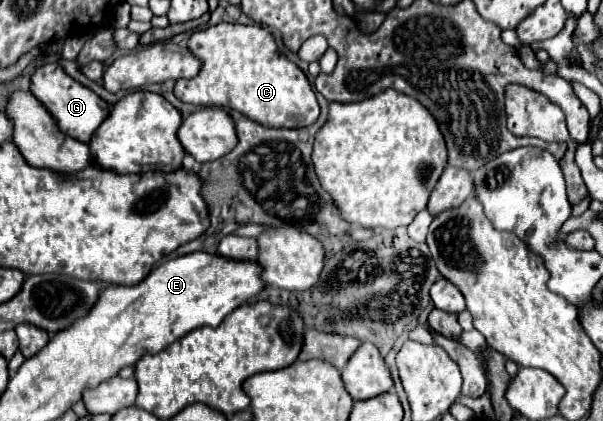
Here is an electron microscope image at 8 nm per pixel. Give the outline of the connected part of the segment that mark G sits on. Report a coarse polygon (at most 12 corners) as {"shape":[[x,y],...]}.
{"shape":[[42,63],[30,91],[64,135],[88,143],[108,105],[60,65]]}

